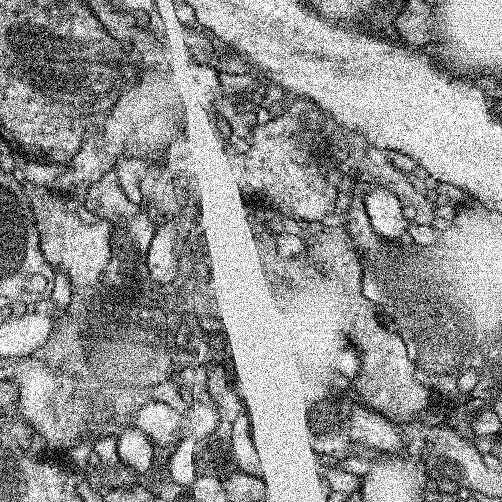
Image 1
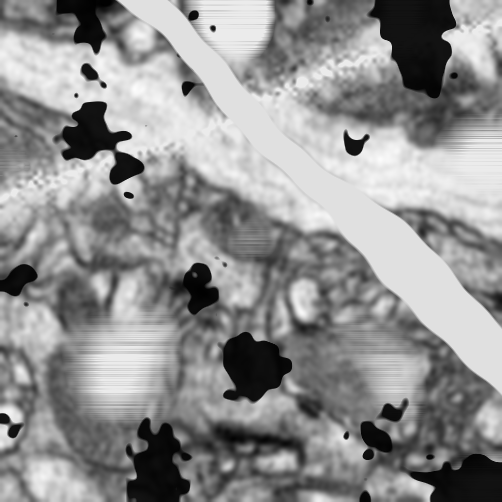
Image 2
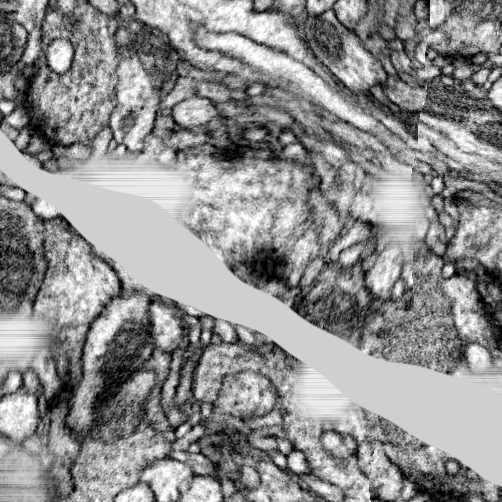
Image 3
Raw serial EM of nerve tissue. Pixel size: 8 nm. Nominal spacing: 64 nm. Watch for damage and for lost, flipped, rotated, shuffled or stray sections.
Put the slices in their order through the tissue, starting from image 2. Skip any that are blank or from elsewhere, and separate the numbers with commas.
2, 1, 3

